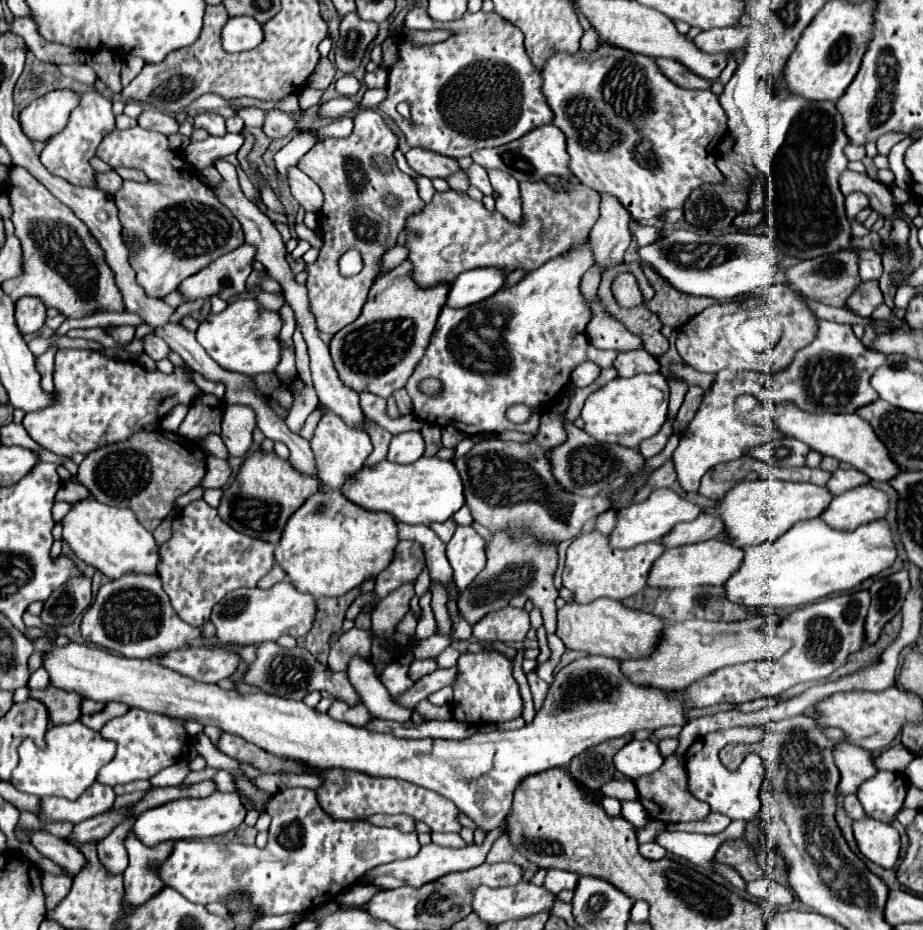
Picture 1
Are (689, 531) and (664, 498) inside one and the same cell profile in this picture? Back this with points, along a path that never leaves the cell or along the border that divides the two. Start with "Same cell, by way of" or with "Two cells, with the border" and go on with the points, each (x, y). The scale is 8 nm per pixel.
Two cells, with the border (659, 543), (659, 541), (666, 534), (668, 534), (668, 532), (676, 524), (691, 522), (692, 520), (695, 520), (703, 511)

